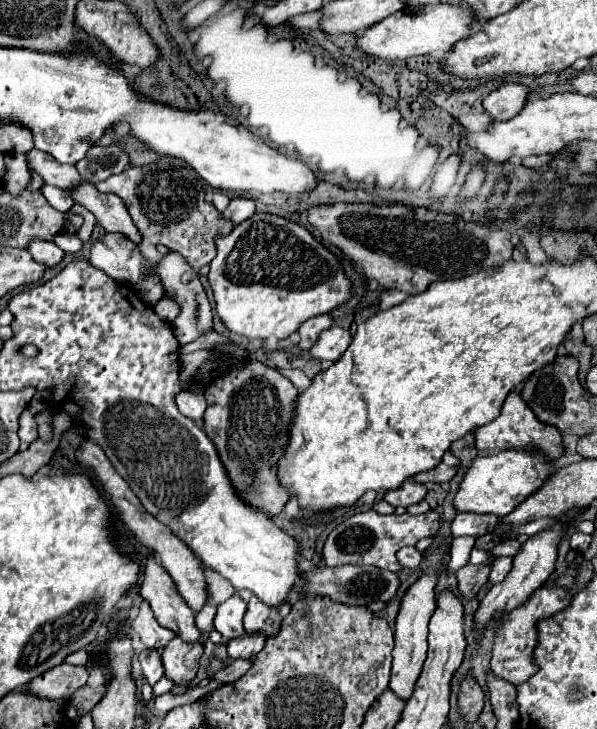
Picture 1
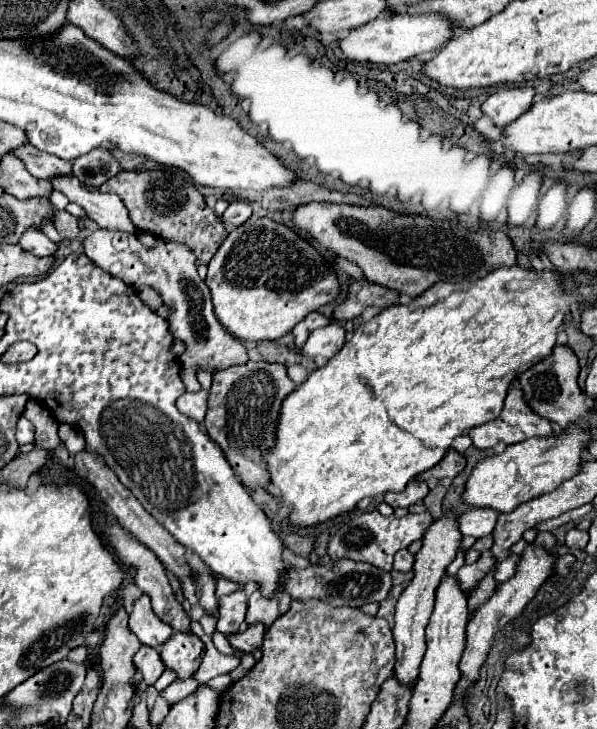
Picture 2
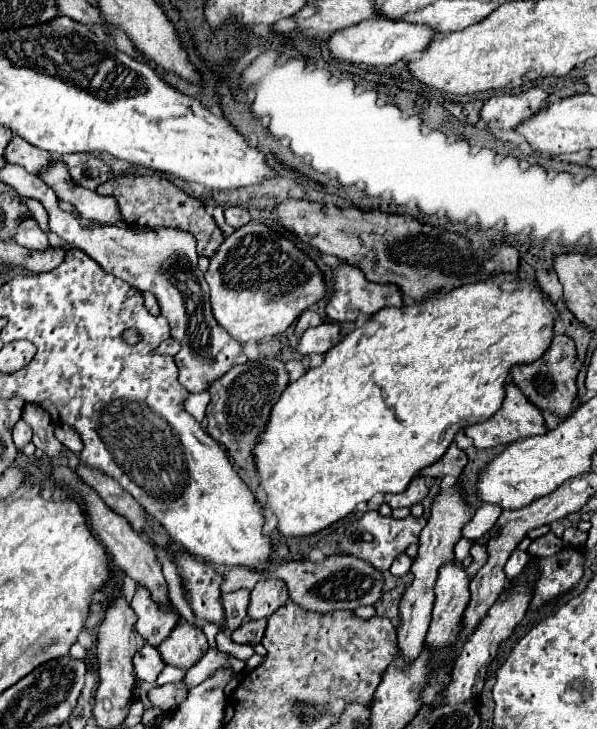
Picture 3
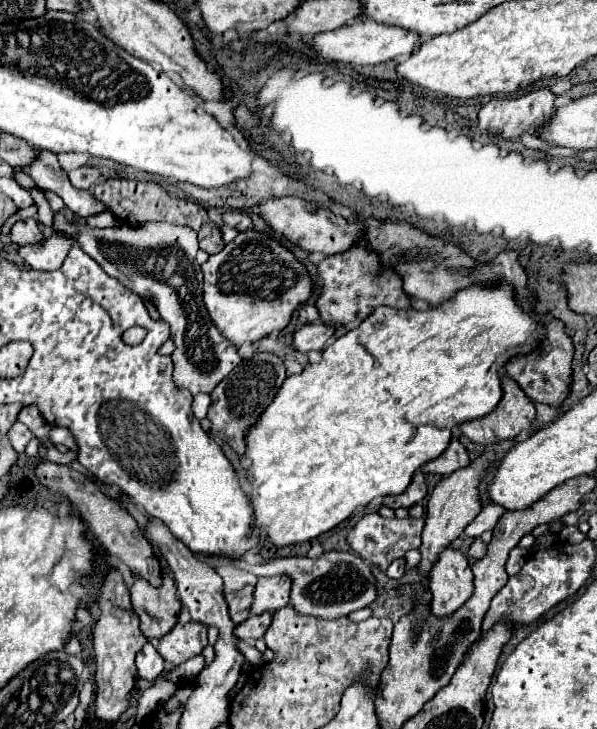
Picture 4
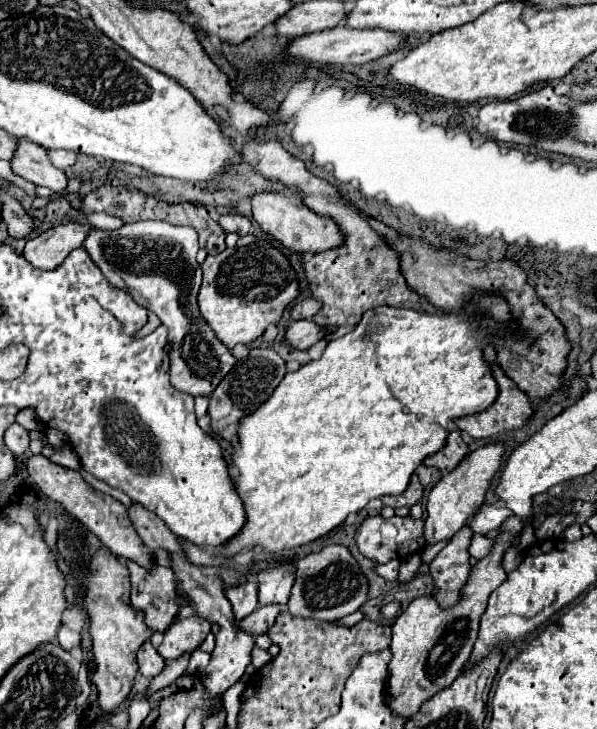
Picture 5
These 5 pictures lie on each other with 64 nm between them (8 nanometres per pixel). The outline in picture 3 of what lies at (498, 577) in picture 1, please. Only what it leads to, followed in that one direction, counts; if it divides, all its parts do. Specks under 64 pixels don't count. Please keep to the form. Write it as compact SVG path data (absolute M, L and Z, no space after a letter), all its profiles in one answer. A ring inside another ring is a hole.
M516 548L516 550L512 552L512 556L508 558L506 566L504 566L504 574L520 574L520 572L526 568L528 562L530 562L530 554Z

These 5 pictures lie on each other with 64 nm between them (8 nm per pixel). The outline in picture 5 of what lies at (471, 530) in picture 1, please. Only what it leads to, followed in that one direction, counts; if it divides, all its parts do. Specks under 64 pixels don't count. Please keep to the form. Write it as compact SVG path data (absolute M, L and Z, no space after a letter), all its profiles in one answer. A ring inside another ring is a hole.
M484 506L482 512L472 520L472 530L474 532L492 532L498 530L504 520L508 520L512 516L512 512L508 512L508 508L498 508L498 506Z

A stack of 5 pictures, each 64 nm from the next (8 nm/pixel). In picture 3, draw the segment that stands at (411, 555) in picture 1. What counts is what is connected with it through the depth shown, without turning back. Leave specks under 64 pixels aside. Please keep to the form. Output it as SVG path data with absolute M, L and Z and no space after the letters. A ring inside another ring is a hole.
M400 554L400 556L392 562L390 574L392 574L392 576L406 576L408 570L410 570L410 564L412 564L412 560L410 560L406 554Z

